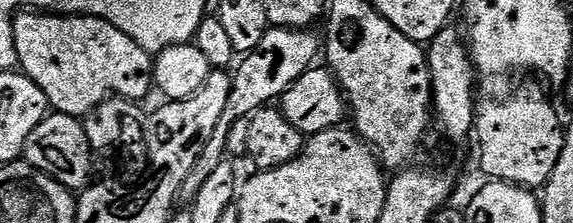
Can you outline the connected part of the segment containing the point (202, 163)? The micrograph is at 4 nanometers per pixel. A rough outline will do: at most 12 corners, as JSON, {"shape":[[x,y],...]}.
{"shape":[[309,28],[267,29],[237,62],[228,103],[178,192],[227,160],[236,119],[277,102],[320,57]]}

